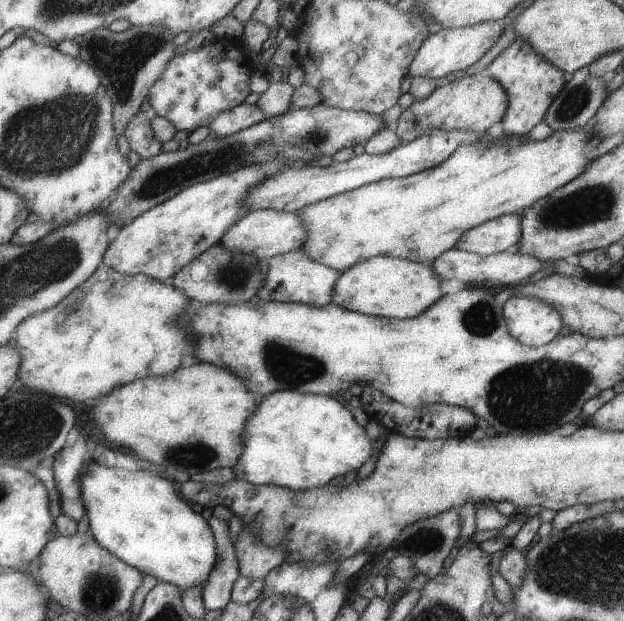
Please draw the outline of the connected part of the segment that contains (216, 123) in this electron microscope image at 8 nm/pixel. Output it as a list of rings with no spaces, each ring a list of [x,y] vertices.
[[[241,103],[231,110],[217,114],[209,128],[214,136],[231,136],[264,120],[269,120],[269,116],[263,114],[263,110],[257,104]]]

